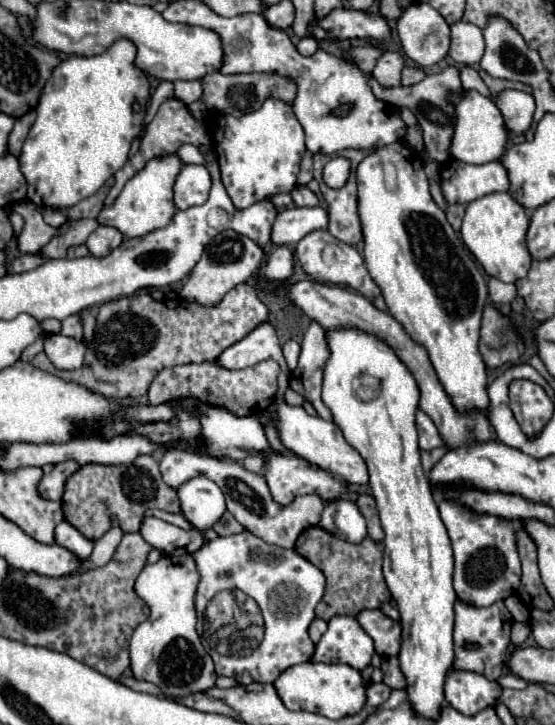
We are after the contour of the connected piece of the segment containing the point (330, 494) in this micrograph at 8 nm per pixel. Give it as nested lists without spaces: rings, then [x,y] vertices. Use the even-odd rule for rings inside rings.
[[[275,454],[267,462],[265,478],[279,504],[289,504],[295,496],[303,494],[317,494],[321,500],[335,500],[345,492],[345,486],[329,472],[311,466],[293,454]]]

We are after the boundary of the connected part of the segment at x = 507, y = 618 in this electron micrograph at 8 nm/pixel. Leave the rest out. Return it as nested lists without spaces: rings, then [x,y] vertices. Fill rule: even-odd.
[[[463,600],[455,602],[455,670],[473,670],[485,674],[489,680],[497,680],[505,672],[505,656],[511,642],[511,624],[513,616],[503,604],[497,600],[487,608],[475,608]],[[475,646],[475,648],[469,648]]]

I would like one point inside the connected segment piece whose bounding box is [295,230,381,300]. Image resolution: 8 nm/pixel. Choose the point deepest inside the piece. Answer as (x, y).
(328, 260)

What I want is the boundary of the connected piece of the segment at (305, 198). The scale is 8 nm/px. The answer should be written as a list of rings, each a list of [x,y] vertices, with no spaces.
[[[297,186],[297,188],[291,190],[289,194],[291,194],[291,198],[293,198],[293,202],[295,202],[297,206],[317,206],[317,204],[319,204],[317,196],[315,196],[307,186]]]

